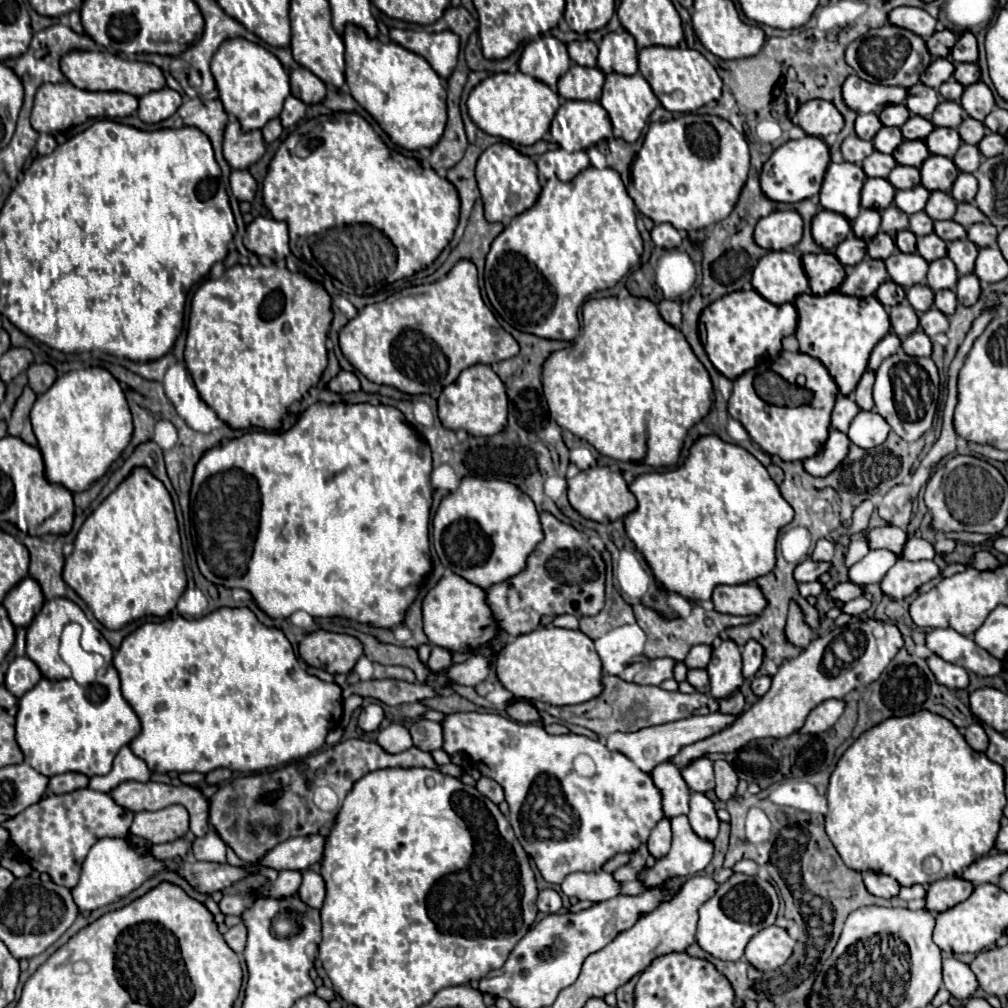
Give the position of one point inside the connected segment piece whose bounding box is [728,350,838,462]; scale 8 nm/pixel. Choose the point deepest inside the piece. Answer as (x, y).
(797, 433)

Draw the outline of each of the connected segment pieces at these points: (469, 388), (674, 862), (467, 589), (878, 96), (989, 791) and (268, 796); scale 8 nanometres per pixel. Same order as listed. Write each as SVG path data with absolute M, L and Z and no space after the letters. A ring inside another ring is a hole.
M476 364L466 368L456 382L448 384L438 398L438 416L440 422L450 430L464 428L472 436L492 436L504 430L508 414L508 398L504 384L496 376L496 372L486 364Z
M688 816L672 818L672 848L668 856L656 860L650 870L644 870L644 886L658 886L676 876L692 876L702 872L712 860L712 844L700 840L688 822Z
M446 572L440 582L428 590L422 600L422 614L424 614L424 632L434 646L448 648L452 652L468 650L470 646L482 648L492 644L496 638L496 620L486 604L486 594L480 586L456 576L454 572Z
M856 74L848 76L842 84L842 96L848 108L862 114L880 112L888 104L902 104L906 100L906 90L900 86L880 86L870 84Z
M920 710L908 716L892 716L880 724L876 724L874 728L866 730L838 760L832 776L830 776L830 790L826 794L826 798L830 798L830 808L826 814L826 834L830 838L830 842L834 844L834 848L838 850L840 858L844 860L844 864L852 870L868 870L868 872L880 872L880 874L888 874L894 876L902 886L912 886L912 884L926 884L926 882L934 882L940 878L948 878L948 876L958 876L962 874L962 870L966 866L970 866L976 858L988 854L994 846L996 834L1000 830L1000 818L1002 818L1002 808L1006 804L1006 796L1004 796L1004 770L1000 768L1000 764L990 762L986 758L986 754L976 752L970 748L970 744L964 740L964 736L958 732L958 728L950 722L944 720L944 716L936 716L934 712L928 710ZM934 856L940 860L940 870L938 872L926 872L924 870L924 862Z
M358 738L342 740L336 746L320 750L312 756L288 762L280 768L264 770L266 774L258 772L224 782L222 788L210 798L210 822L224 840L224 844L230 846L240 860L256 862L286 838L316 834L324 824L334 820L336 812L322 812L312 802L314 790L318 786L330 786L342 800L352 790L354 782L364 774L378 768L396 768L396 766L438 768L454 778L460 778L464 774L462 766L452 762L446 766L438 766L430 752L424 752L416 746L400 754L388 754L378 742L366 742Z

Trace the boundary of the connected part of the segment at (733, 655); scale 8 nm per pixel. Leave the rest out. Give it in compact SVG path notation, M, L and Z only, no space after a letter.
M722 640L720 646L712 650L712 658L708 664L710 676L710 696L728 698L734 690L738 690L744 682L742 676L742 656L740 648L734 640Z

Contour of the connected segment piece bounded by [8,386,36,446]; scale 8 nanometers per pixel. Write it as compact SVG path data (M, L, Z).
M26 386L24 392L22 392L22 396L18 398L14 410L12 410L12 418L8 420L8 434L10 436L18 436L26 444L32 444L32 446L36 444L36 436L32 432L30 416L28 414L30 414L30 408L32 408L34 400L36 400L36 394L32 392L30 386Z

